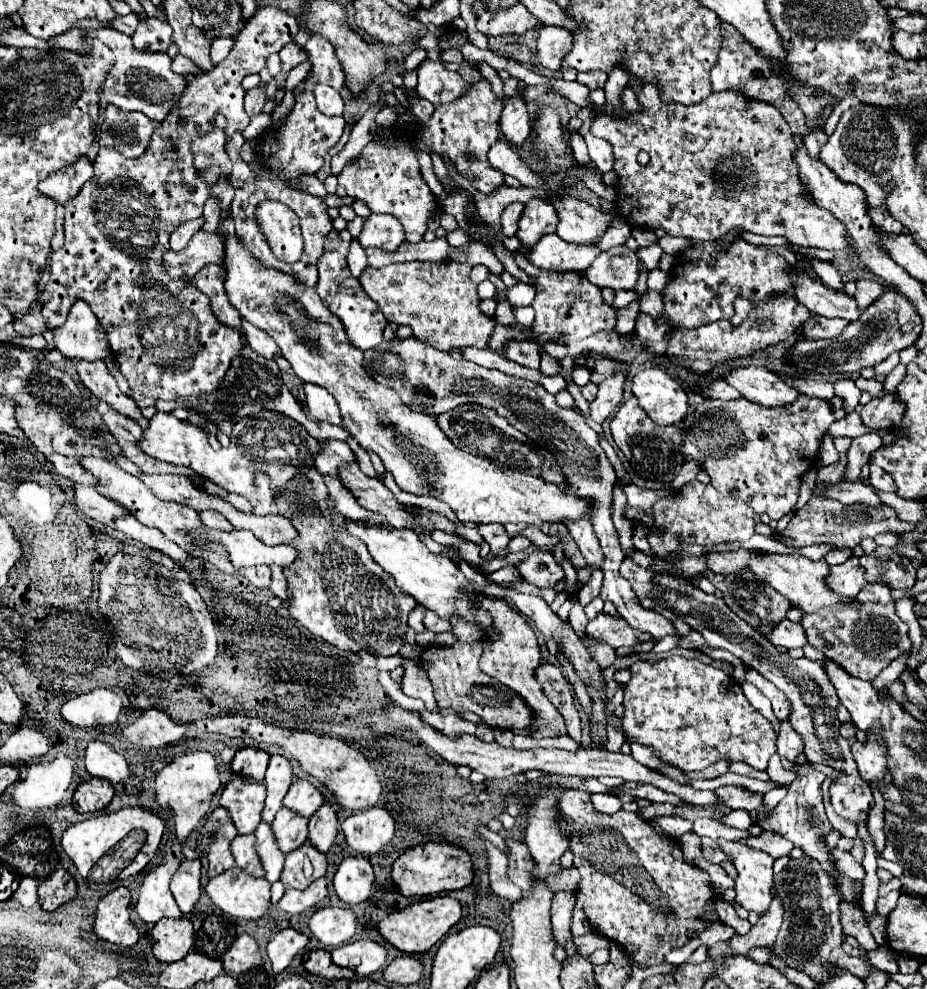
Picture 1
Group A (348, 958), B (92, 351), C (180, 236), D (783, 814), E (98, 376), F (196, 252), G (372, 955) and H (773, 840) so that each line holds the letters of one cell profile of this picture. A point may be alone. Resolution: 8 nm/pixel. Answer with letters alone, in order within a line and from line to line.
A G
B
C
D
E
F
H

